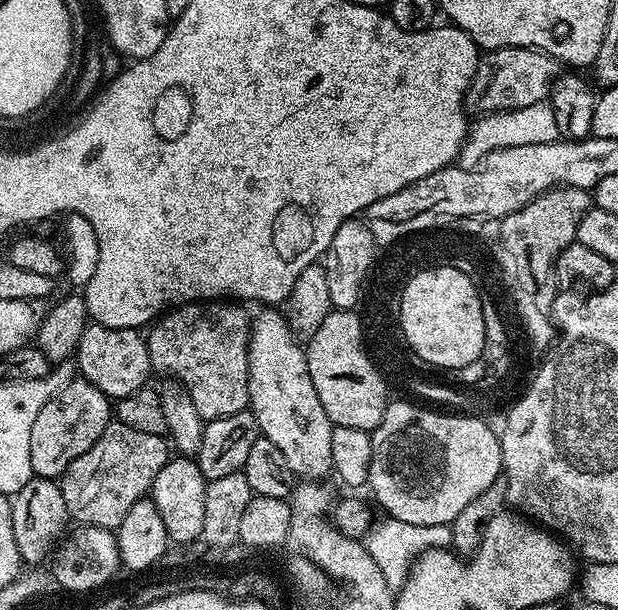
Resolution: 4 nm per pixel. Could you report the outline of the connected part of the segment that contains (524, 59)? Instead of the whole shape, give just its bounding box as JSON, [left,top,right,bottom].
[466,49,560,115]

